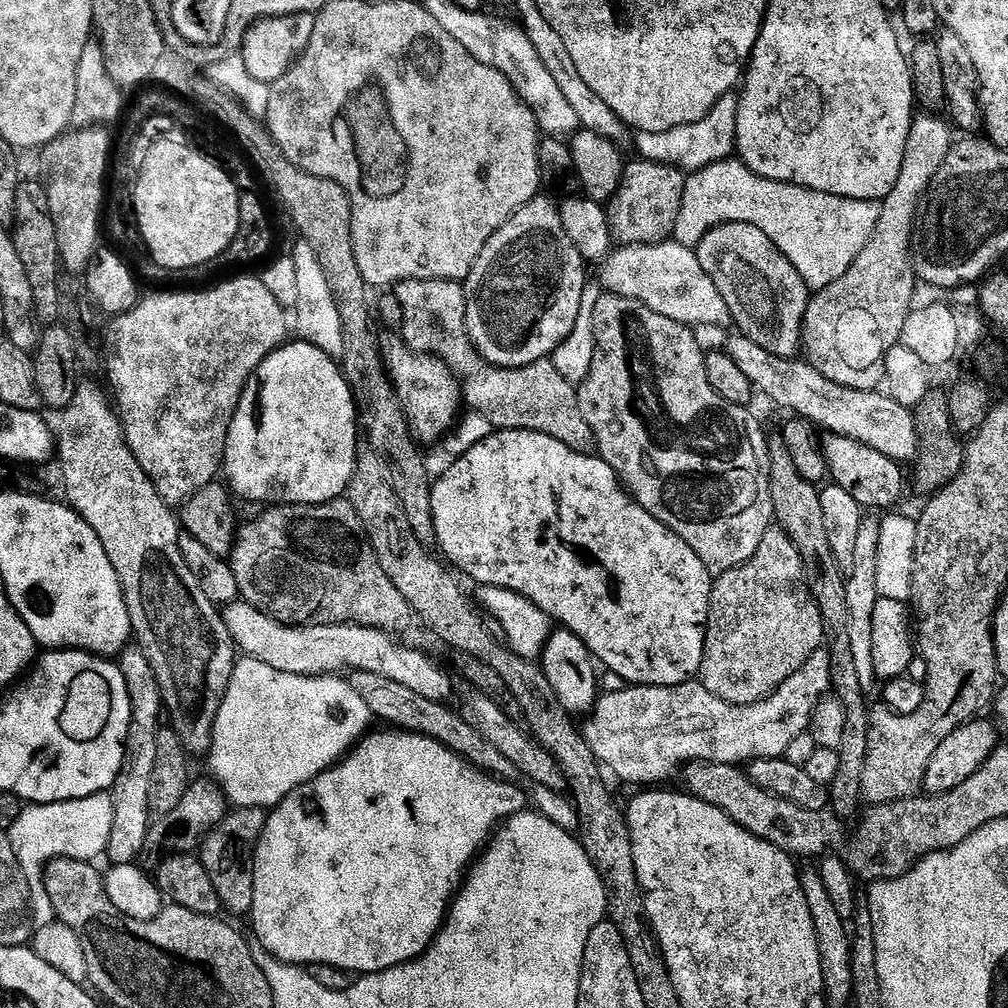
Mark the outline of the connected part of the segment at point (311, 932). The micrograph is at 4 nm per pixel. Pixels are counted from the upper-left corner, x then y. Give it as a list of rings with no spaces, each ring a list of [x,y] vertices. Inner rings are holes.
[[[366,736],[335,766],[321,776],[316,776],[308,784],[295,788],[281,804],[277,804],[267,813],[268,821],[265,822],[261,832],[259,829],[258,839],[250,856],[252,926],[256,930],[261,946],[279,963],[289,966],[325,964],[326,967],[337,968],[340,972],[367,974],[390,970],[394,966],[405,964],[407,960],[415,960],[435,939],[436,933],[446,918],[447,904],[454,894],[452,884],[461,883],[463,872],[493,831],[492,823],[495,822],[496,816],[509,815],[507,798],[496,788],[488,792],[487,786],[483,784],[483,780],[486,779],[483,771],[468,766],[465,767],[465,772],[428,772],[426,761],[404,760],[404,751],[408,748],[406,741]]]

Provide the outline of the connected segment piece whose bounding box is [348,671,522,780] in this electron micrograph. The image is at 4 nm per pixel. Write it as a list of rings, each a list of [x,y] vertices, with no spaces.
[[[353,671],[348,677],[350,677],[348,684],[352,687],[353,694],[378,719],[385,720],[386,723],[393,724],[396,728],[405,728],[408,732],[417,732],[420,736],[429,736],[430,739],[445,744],[450,751],[465,756],[469,765],[475,766],[485,773],[493,772],[494,775],[501,776],[504,780],[521,779],[519,769],[512,765],[498,749],[493,748],[485,735],[483,737],[476,729],[462,722],[454,713],[444,709],[443,703],[428,701],[421,694],[416,694],[414,690],[407,689],[406,686],[399,685],[398,682],[378,674]]]

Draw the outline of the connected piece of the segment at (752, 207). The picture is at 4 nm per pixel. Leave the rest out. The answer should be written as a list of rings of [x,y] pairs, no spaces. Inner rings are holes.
[[[729,158],[711,164],[701,172],[691,173],[685,179],[680,209],[676,214],[674,240],[686,248],[695,249],[709,229],[721,224],[748,223],[763,239],[769,240],[778,232],[778,216],[794,216],[794,184],[779,184],[777,180],[763,180],[744,165],[739,158]]]

